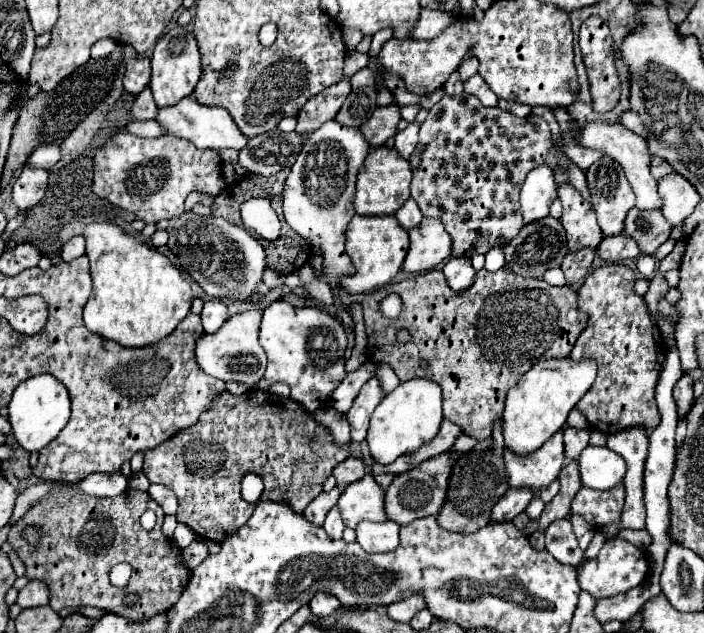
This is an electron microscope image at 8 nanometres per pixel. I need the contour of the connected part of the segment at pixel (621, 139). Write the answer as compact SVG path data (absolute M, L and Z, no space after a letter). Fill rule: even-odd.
M570 119L572 127L572 139L588 149L596 149L596 151L604 151L606 155L610 155L614 161L618 161L628 177L628 183L632 185L634 193L636 193L636 207L638 209L660 209L662 207L662 199L656 191L656 179L650 175L650 155L646 149L646 141L632 133L630 129L626 129L620 123L606 123L606 121L588 121L584 125L580 125L576 119Z

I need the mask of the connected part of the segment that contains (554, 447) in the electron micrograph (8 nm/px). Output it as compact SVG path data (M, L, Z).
M562 429L554 433L542 449L530 453L528 457L516 457L512 451L504 449L504 461L508 469L510 487L530 487L542 489L558 479L564 465L564 439Z

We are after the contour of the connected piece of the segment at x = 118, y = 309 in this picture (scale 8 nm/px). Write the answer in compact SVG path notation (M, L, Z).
M92 223L84 231L92 269L92 295L84 307L84 323L92 333L126 347L154 345L190 313L192 289L180 271L154 247L134 239L112 223Z

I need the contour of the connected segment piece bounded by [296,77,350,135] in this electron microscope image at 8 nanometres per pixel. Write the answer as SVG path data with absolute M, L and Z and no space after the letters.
M344 77L342 81L324 89L316 97L310 97L296 117L296 121L298 121L296 133L310 135L316 129L320 129L324 123L332 121L336 117L336 113L340 111L344 99L348 97L348 93L350 93L350 81L348 81L348 77Z

